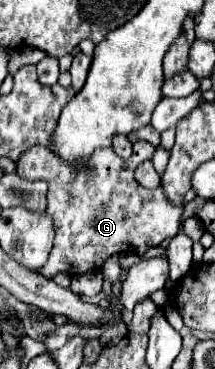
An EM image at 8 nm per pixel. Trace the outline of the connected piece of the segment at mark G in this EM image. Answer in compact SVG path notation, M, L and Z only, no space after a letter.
M135 141L133 155L123 161L111 149L99 149L87 163L67 165L41 145L27 149L17 161L17 173L27 181L44 180L48 183L47 213L53 217L55 245L49 263L39 271L47 277L55 273L83 275L87 271L99 271L109 255L137 253L169 241L179 227L183 207L165 199L163 189L143 189L133 179L135 167L150 160L156 147L147 141Z

